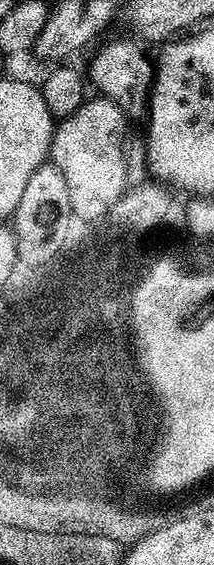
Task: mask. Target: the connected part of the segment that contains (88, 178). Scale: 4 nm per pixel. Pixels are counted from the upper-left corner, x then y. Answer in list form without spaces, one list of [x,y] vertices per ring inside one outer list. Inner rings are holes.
[[[112,97],[89,98],[71,117],[63,120],[57,126],[56,133],[52,137],[52,150],[50,152],[51,162],[56,164],[60,172],[66,173],[69,187],[72,187],[74,197],[82,202],[82,209],[90,212],[101,205],[108,197],[124,186],[124,179],[130,174],[129,168],[124,167],[128,155],[124,152],[124,142],[128,139],[128,119],[124,111],[119,107],[117,100]]]

